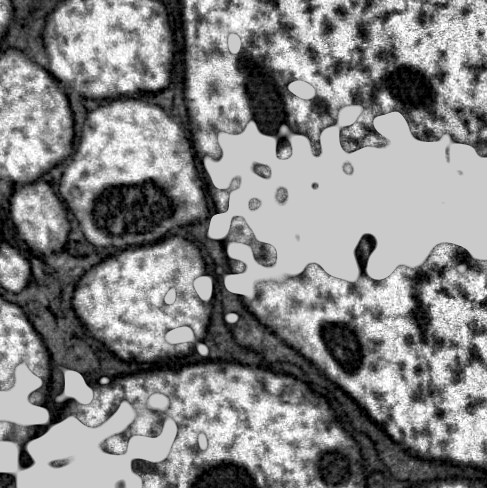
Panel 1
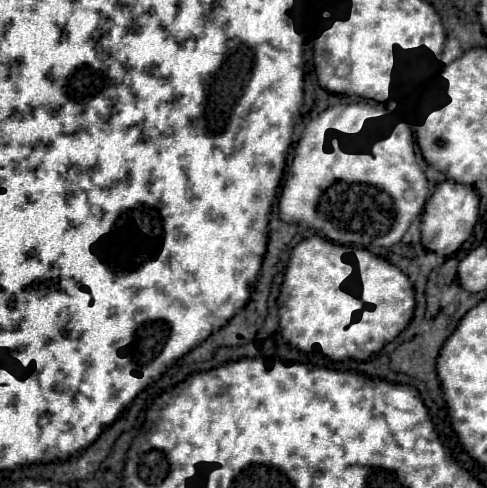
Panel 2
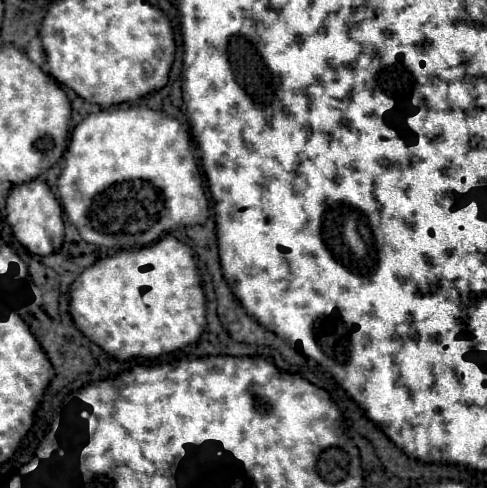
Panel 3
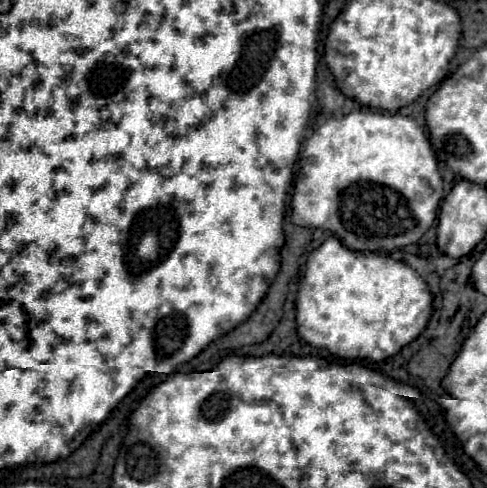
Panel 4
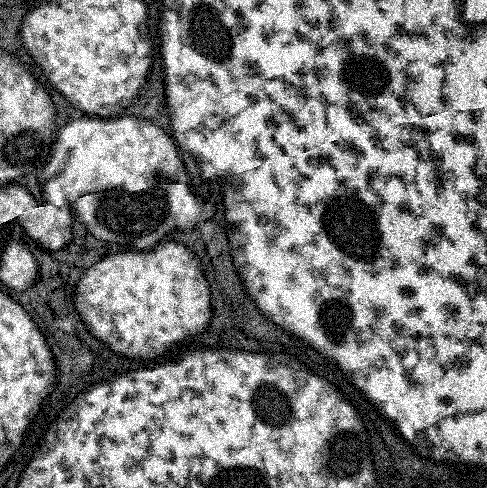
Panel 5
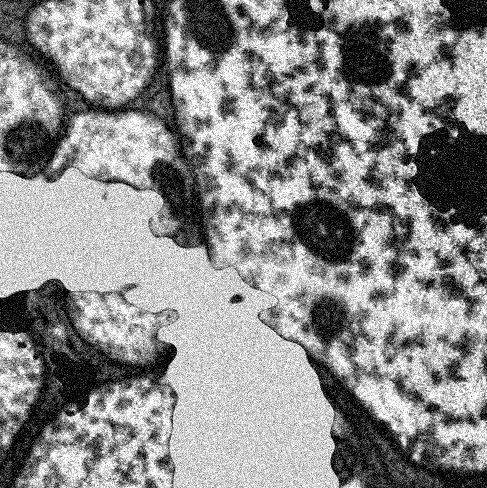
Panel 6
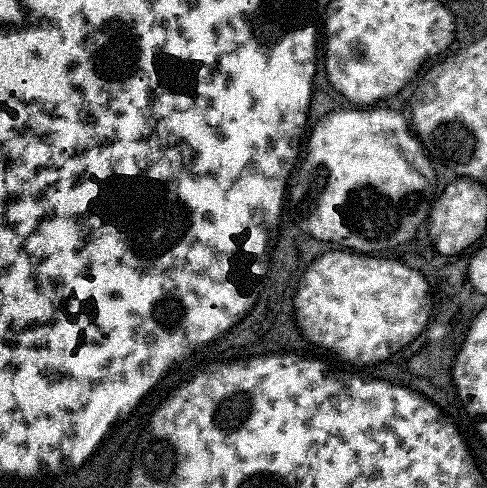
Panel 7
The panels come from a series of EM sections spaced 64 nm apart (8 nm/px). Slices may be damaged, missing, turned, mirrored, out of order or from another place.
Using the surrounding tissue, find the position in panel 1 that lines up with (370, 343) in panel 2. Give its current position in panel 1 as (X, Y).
(116, 343)

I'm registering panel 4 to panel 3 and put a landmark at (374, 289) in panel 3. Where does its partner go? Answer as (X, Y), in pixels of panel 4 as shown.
(123, 290)

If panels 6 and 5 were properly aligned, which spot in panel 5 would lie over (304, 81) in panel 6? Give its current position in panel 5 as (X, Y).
(298, 87)

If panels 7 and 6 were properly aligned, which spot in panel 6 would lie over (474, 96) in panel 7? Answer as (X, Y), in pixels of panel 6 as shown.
(4, 95)

